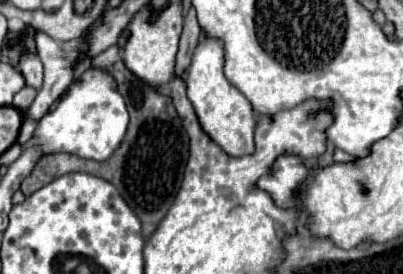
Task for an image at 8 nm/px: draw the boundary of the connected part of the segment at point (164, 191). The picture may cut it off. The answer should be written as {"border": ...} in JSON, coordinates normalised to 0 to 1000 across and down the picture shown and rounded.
{"border":[[[290,164],[246,193],[226,223],[226,245],[261,252],[261,266],[270,266],[280,296],[290,296],[290,332],[310,354],[325,434],[310,515],[300,515],[300,544],[290,544],[290,558],[280,558],[270,588],[211,588],[201,573],[181,573],[176,558],[122,558],[122,573],[102,573],[82,631],[62,661],[52,661],[52,697],[72,719],[82,697],[176,624],[241,639],[290,682],[290,697],[310,719],[315,748],[345,792],[355,821],[355,865],[370,872],[380,858],[380,836],[390,836],[400,792],[409,792],[419,748],[429,741],[434,712],[449,690],[449,653],[469,573],[469,500],[449,456],[449,434],[439,427],[424,354],[395,339],[380,310],[360,296],[350,303],[350,354],[345,354],[345,281],[310,245]]]}

